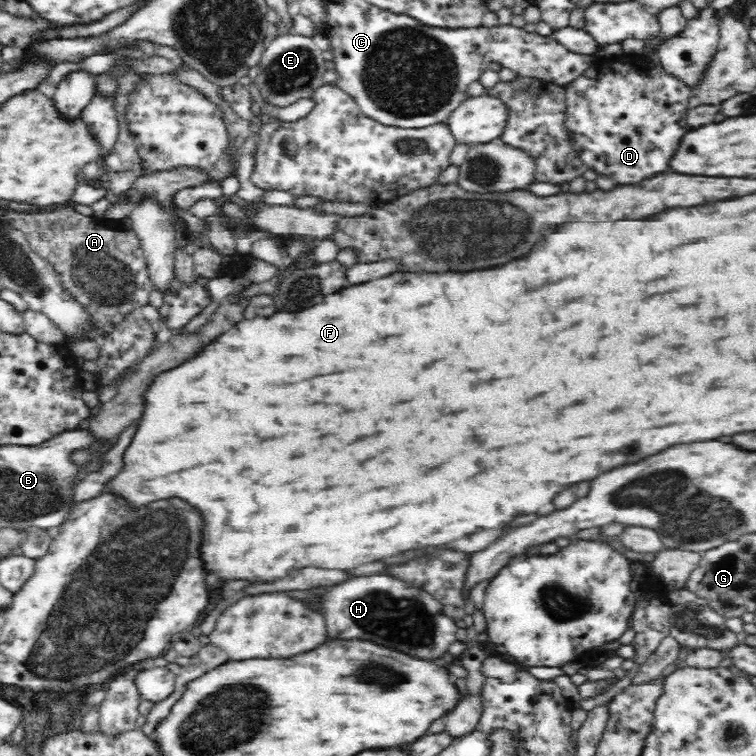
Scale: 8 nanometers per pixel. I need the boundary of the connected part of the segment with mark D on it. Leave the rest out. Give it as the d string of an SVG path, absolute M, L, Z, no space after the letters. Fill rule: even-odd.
M638 58L638 60L634 60L634 66L632 66L632 64L622 64L622 66L618 66L618 70L596 70L595 66L590 66L578 78L575 78L564 87L565 102L567 105L564 114L566 115L566 118L564 118L564 125L566 125L567 132L569 132L569 136L571 136L569 139L571 146L579 153L580 161L582 161L582 164L585 165L587 169L594 170L599 176L611 178L616 185L638 184L648 178L656 177L657 174L667 173L671 170L670 162L673 160L674 154L678 151L682 140L689 131L685 122L686 116L688 116L688 112L691 109L689 102L693 96L692 87L690 87L684 79L666 73L666 69L660 66L660 64L656 64L656 72L654 72L652 68L648 70L646 64L644 64L644 58Z

